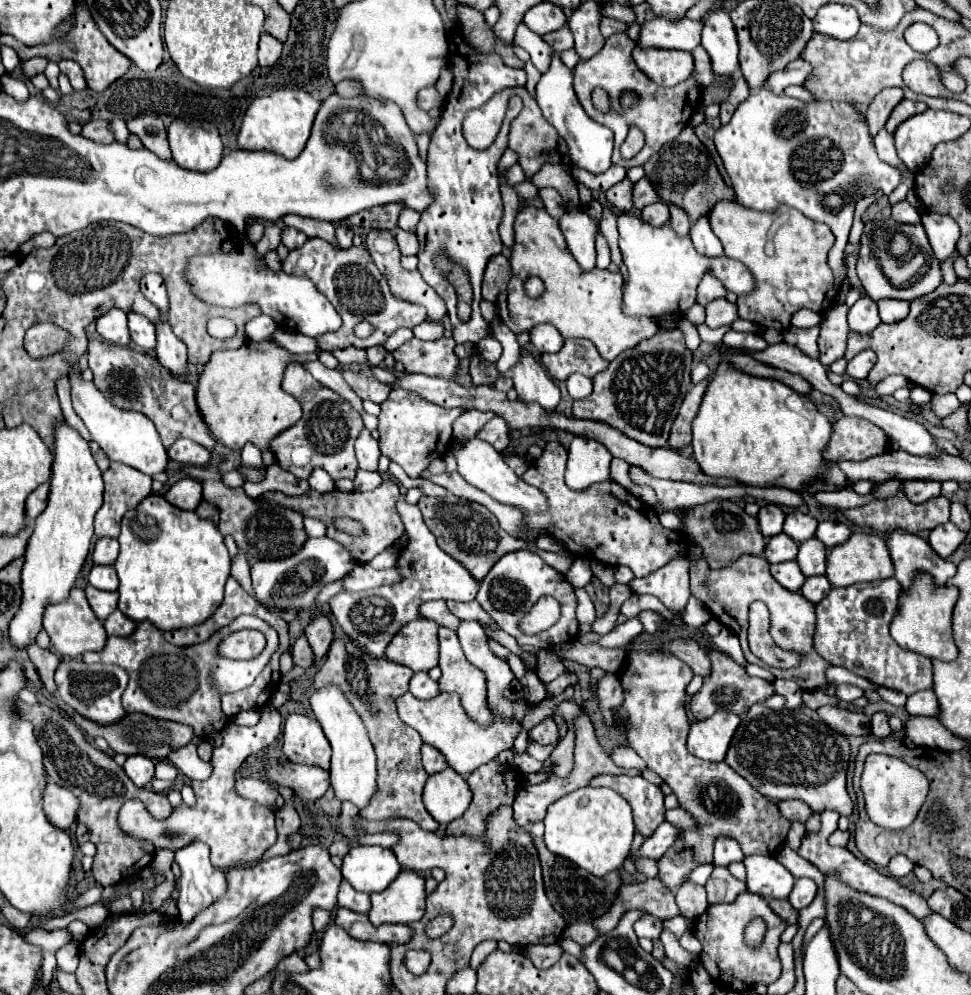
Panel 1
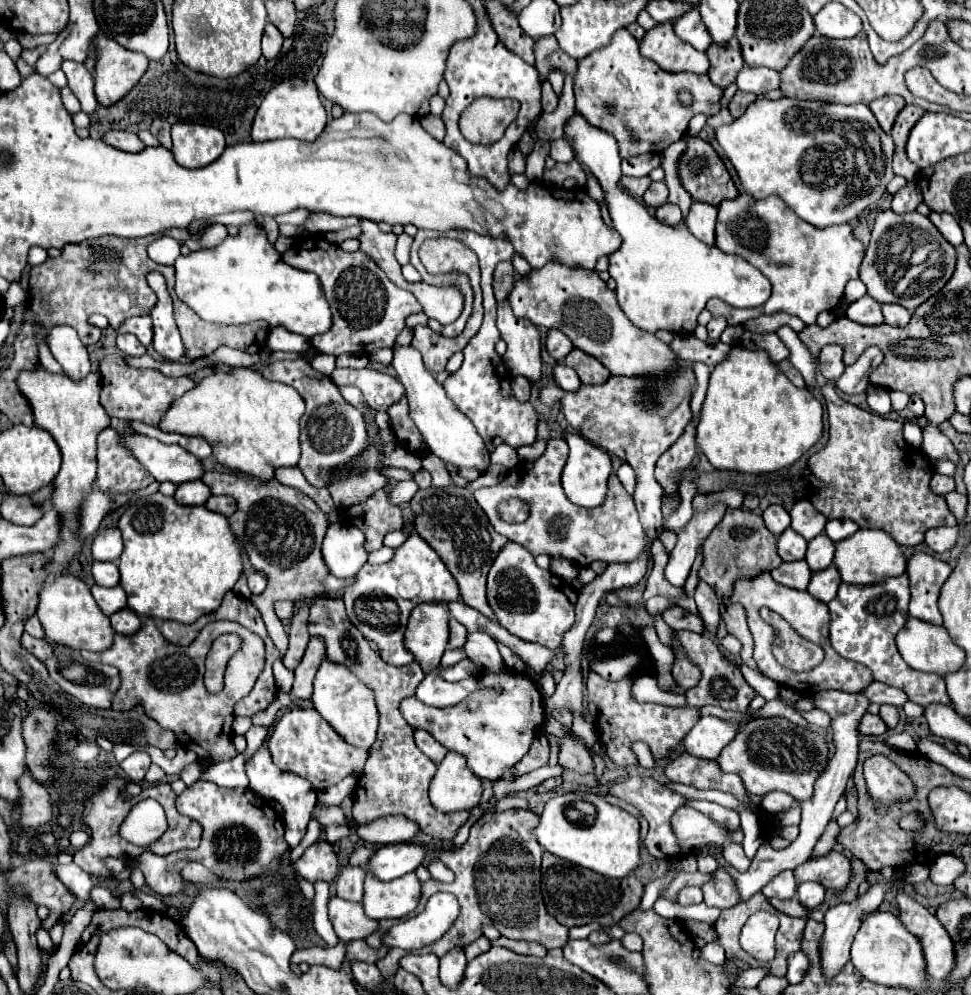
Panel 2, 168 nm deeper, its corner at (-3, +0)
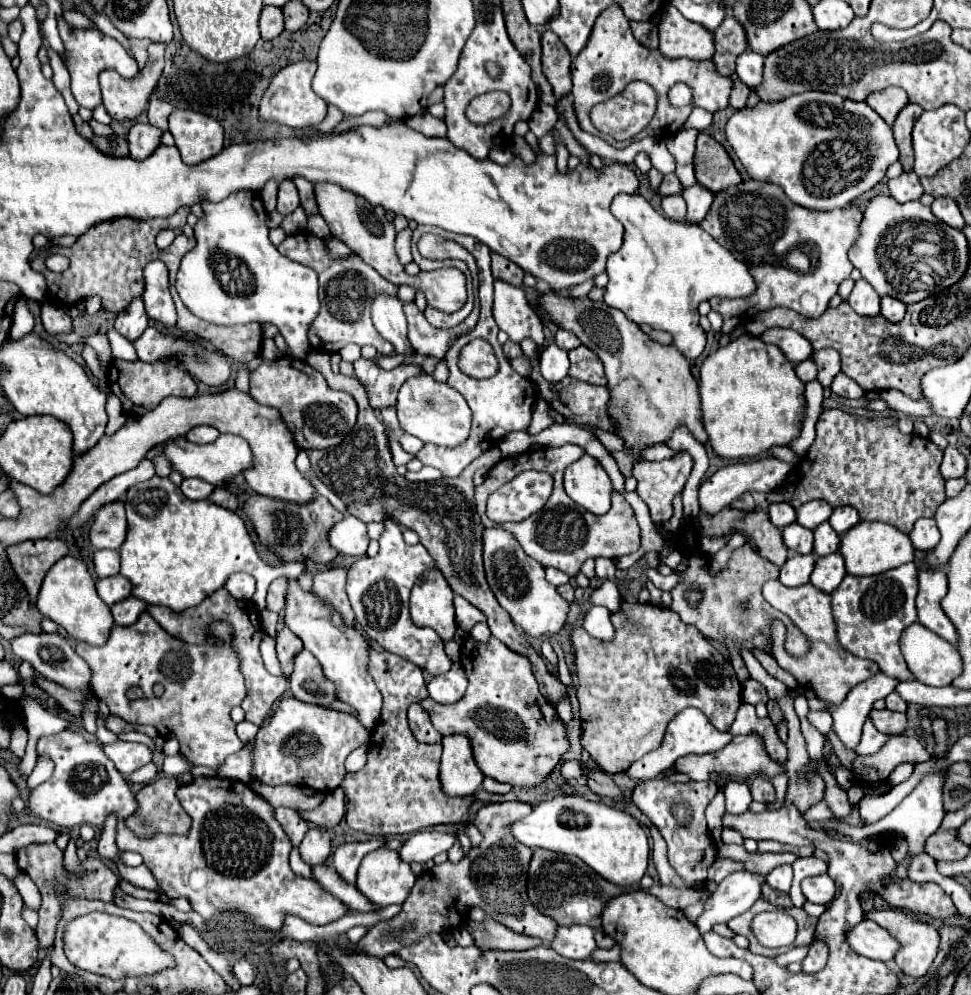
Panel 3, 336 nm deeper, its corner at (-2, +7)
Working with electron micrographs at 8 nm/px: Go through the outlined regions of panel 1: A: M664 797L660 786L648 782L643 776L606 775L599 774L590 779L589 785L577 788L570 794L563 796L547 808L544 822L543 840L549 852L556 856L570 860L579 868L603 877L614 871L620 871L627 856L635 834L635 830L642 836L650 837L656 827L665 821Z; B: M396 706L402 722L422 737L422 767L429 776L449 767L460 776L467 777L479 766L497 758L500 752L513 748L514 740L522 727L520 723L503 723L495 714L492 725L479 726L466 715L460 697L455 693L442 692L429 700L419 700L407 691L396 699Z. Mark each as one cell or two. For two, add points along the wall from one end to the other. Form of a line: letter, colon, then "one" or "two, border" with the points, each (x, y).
A: two, border (588, 785), (611, 787), (631, 807), (635, 829)
B: two, border (423, 743), (435, 747), (443, 755), (448, 766)

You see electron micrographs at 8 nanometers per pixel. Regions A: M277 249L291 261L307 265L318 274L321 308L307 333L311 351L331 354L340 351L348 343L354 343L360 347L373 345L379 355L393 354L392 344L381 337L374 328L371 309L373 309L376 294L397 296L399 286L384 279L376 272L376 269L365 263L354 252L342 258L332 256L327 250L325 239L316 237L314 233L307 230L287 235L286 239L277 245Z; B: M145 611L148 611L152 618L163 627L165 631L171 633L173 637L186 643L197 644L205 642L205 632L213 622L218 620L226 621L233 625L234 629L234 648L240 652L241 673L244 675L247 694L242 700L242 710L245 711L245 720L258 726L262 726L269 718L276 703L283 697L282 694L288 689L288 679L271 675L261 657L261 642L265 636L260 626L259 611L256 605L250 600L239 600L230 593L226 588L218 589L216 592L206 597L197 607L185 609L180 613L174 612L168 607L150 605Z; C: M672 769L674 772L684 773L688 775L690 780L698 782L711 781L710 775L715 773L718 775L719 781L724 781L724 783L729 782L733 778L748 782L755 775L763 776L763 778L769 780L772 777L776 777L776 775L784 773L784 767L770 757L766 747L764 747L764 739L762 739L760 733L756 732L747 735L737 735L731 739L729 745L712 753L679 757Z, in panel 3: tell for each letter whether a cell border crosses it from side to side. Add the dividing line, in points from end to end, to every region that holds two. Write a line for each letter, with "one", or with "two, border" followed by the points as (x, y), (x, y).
A: one
B: one
C: one

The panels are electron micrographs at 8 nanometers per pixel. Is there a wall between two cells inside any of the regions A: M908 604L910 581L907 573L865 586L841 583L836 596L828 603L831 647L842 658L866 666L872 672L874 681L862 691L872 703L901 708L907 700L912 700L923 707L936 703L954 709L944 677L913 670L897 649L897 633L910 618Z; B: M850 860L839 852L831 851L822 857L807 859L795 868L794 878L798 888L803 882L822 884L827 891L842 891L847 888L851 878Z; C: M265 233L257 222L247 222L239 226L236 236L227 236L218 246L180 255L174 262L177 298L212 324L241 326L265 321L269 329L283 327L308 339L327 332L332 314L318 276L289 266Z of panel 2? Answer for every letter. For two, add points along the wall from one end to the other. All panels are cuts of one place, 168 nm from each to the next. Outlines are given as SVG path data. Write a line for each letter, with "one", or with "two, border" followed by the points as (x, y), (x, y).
A: two, border (874, 681), (899, 687), (906, 693), (909, 699)
B: one
C: one

